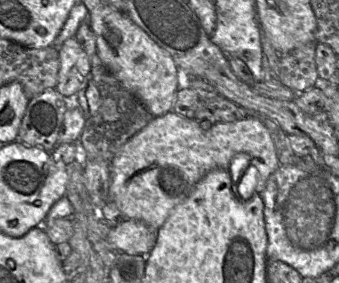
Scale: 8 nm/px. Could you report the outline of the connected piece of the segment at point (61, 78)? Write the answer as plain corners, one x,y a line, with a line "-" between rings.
75,37
66,39
58,49
60,67
55,89
63,97
74,99
90,78
90,56

